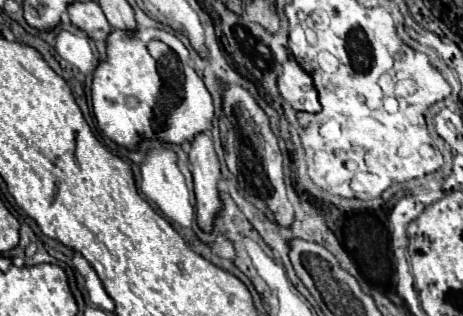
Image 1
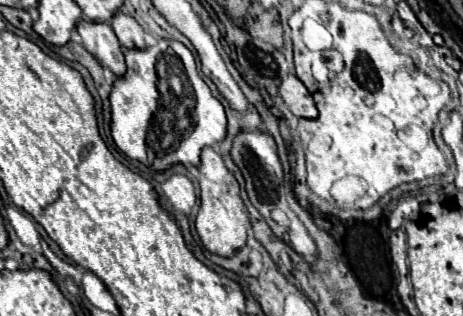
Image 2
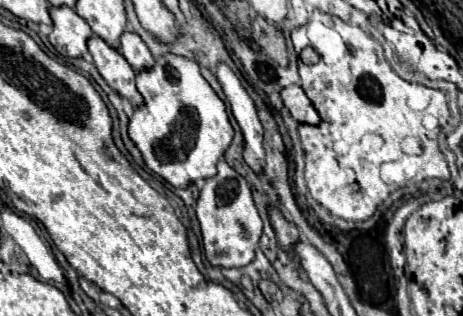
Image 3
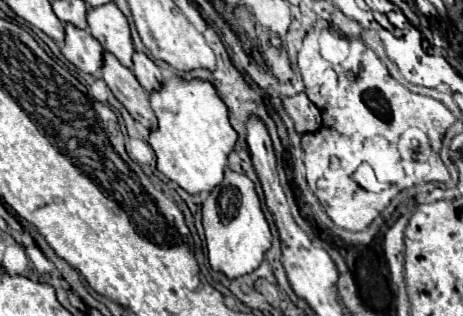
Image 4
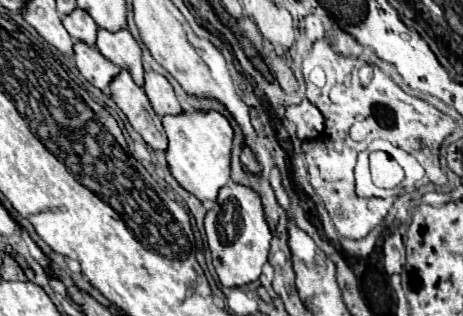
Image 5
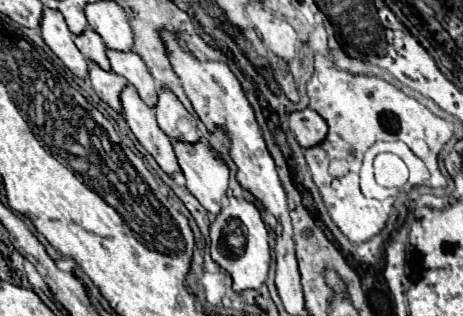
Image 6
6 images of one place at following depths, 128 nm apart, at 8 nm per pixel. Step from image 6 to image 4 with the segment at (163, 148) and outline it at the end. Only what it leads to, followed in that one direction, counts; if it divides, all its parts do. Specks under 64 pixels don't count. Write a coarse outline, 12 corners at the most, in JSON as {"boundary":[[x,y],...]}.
{"boundary":[[104,52],[102,80],[144,128],[156,128],[134,72]]}

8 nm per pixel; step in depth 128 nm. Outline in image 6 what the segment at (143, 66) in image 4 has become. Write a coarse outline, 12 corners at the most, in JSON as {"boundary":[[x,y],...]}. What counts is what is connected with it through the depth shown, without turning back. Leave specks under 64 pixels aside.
{"boundary":[[166,88],[158,94],[156,118],[172,140],[200,140],[194,116]]}

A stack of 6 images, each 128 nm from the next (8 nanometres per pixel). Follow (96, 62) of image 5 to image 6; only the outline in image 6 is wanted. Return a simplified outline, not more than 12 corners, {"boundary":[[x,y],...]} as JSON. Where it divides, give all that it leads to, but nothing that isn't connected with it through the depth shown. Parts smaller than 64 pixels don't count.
{"boundary":[[90,62],[90,82],[102,102],[122,116],[128,82]]}

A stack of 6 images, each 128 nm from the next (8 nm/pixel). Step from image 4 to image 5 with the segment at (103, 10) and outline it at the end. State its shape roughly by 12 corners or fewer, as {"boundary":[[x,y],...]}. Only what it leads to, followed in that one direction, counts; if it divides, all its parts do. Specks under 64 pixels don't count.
{"boundary":[[98,30],[96,48],[144,86],[142,50],[128,30]]}

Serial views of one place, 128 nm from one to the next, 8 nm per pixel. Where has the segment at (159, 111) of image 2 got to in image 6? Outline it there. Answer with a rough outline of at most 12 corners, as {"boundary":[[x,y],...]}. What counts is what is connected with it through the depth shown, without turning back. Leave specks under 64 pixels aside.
{"boundary":[[174,142],[192,196],[214,216],[228,168],[204,142]]}

